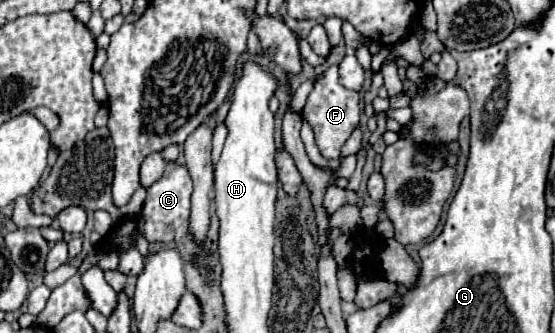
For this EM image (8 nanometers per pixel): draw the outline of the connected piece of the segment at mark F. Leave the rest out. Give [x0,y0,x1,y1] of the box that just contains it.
[302,65,360,159]

